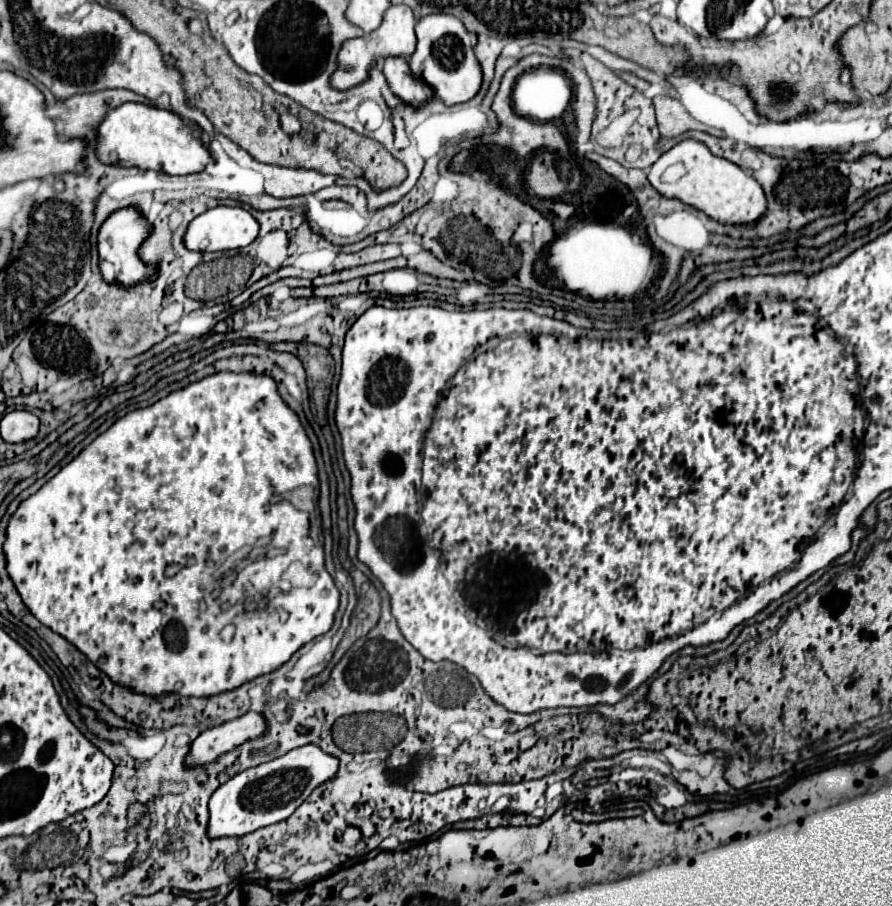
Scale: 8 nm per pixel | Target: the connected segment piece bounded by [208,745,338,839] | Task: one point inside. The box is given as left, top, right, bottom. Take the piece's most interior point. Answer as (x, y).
(260, 796)

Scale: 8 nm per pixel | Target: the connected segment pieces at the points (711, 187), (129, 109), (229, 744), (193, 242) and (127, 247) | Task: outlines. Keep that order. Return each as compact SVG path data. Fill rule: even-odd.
M686 139L666 151L650 169L648 181L652 187L668 197L668 199L680 199L682 203L706 213L710 219L718 223L730 223L730 225L754 225L766 215L766 195L758 181L738 165L720 159L710 153L710 149L694 139ZM674 161L682 163L684 173L678 177L674 175Z
M124 103L104 115L96 133L96 155L102 163L122 165L122 167L140 167L154 169L166 175L190 175L200 173L208 163L214 163L210 149L204 145L202 135L196 125L186 125L176 113L142 105L142 103Z
M248 711L246 715L242 715L234 721L222 723L222 725L212 727L212 729L206 729L192 743L192 749L188 753L186 763L188 765L210 763L218 755L222 755L226 751L232 751L234 747L242 745L244 741L262 735L264 729L266 729L266 723L264 723L262 715L256 713L256 711Z
M214 207L194 217L186 229L184 245L190 251L224 251L250 245L258 235L258 221L242 207Z
M136 207L118 209L106 217L96 239L98 265L106 283L134 287L138 283L148 283L150 279L154 279L154 275L158 275L158 267L142 263L142 257L138 255L138 249L150 237L150 231L152 231L152 223Z

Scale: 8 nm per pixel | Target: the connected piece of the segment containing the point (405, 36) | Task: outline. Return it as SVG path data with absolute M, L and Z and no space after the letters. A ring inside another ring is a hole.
M392 5L384 13L384 21L378 29L374 29L368 35L360 35L354 39L348 39L342 43L338 57L336 57L336 71L330 75L330 87L336 91L348 91L360 83L364 83L370 77L370 69L386 57L410 57L416 47L416 35L414 35L416 19L406 5Z

